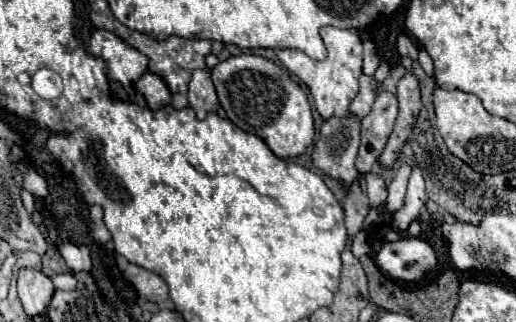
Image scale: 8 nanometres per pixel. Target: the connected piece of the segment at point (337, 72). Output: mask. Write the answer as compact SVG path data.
M323 27L321 29L327 57L325 61L309 61L303 51L297 49L279 49L277 57L279 61L295 73L311 91L315 99L315 107L323 119L331 117L345 117L349 111L349 105L359 91L359 77L361 77L361 63L363 63L363 45L353 29L337 29L337 27Z

